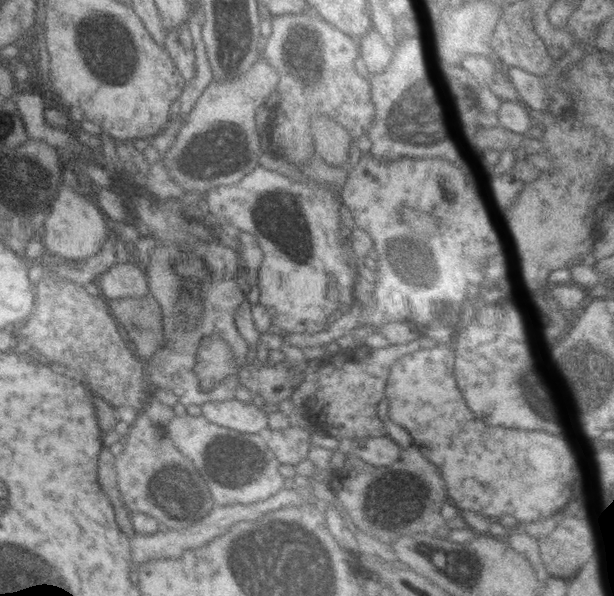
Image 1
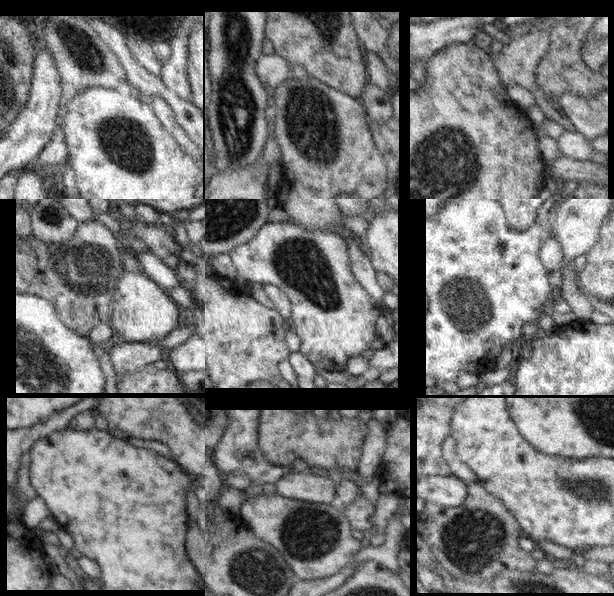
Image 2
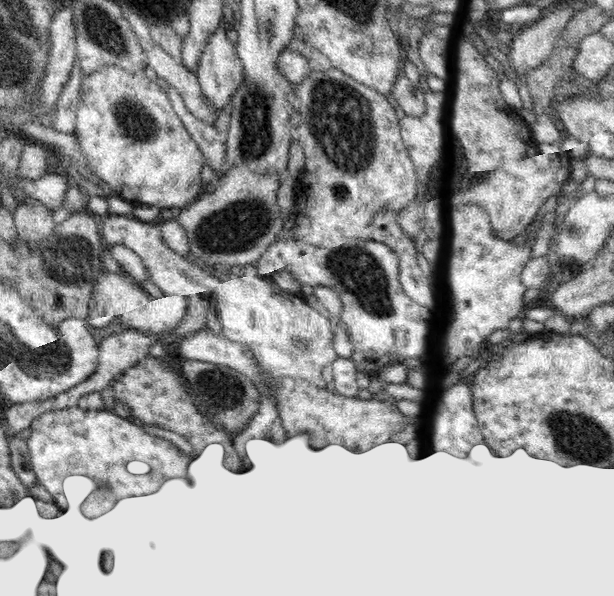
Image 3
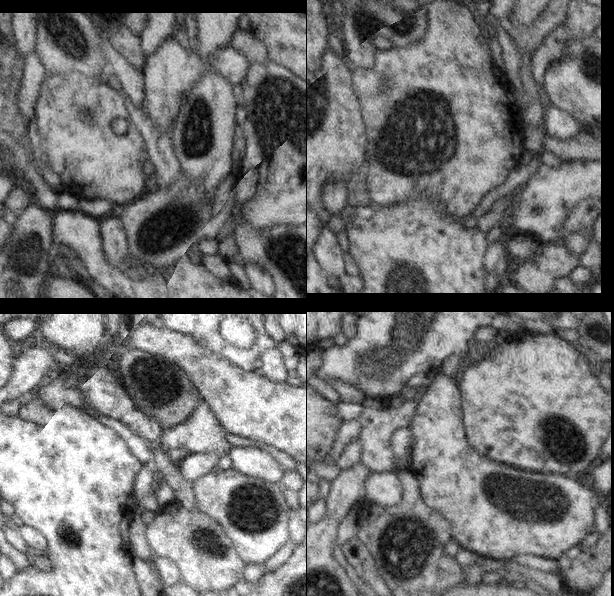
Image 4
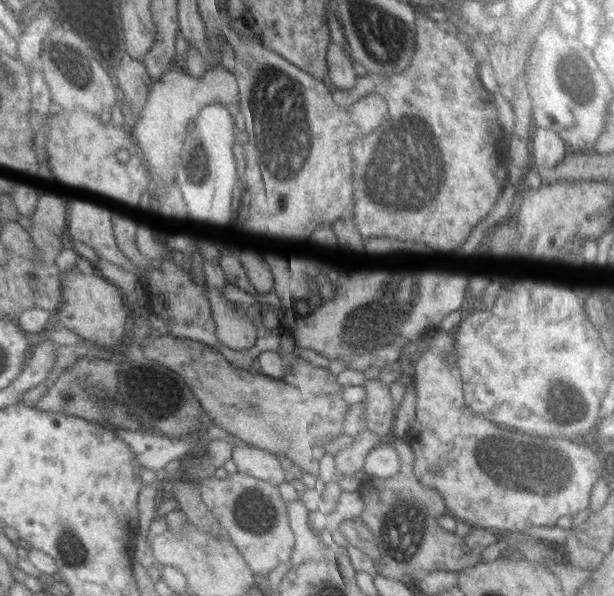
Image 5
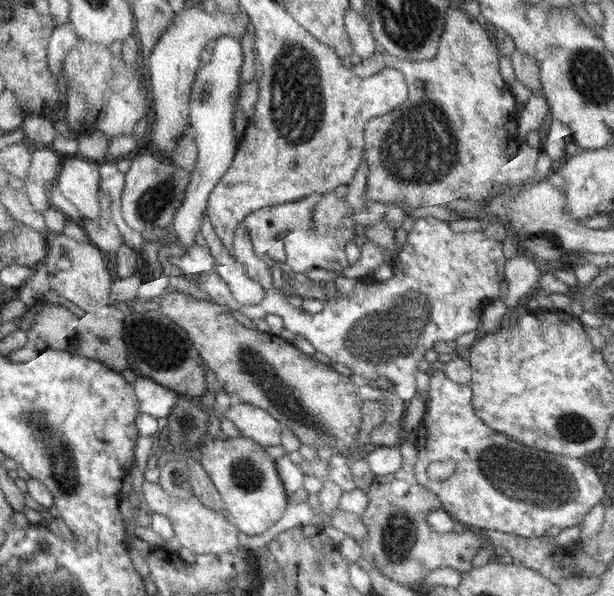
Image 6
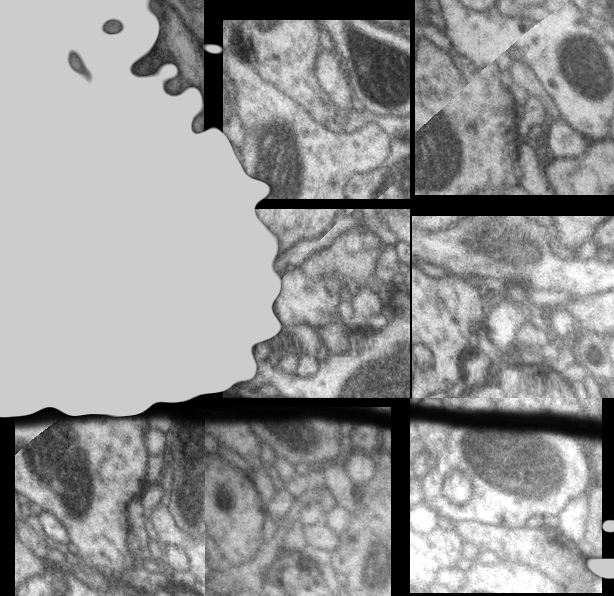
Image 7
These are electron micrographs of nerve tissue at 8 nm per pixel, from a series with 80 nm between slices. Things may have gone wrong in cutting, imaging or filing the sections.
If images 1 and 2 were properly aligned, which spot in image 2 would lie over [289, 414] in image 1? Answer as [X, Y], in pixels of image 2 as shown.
[356, 479]

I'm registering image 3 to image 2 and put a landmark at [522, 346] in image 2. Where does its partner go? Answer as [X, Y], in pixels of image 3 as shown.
[480, 350]

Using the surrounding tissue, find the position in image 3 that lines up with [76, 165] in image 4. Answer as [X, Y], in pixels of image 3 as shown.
[125, 169]

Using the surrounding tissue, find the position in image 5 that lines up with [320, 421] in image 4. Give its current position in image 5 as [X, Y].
[316, 391]

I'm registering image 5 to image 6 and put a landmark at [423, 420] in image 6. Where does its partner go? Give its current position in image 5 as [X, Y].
[418, 416]

